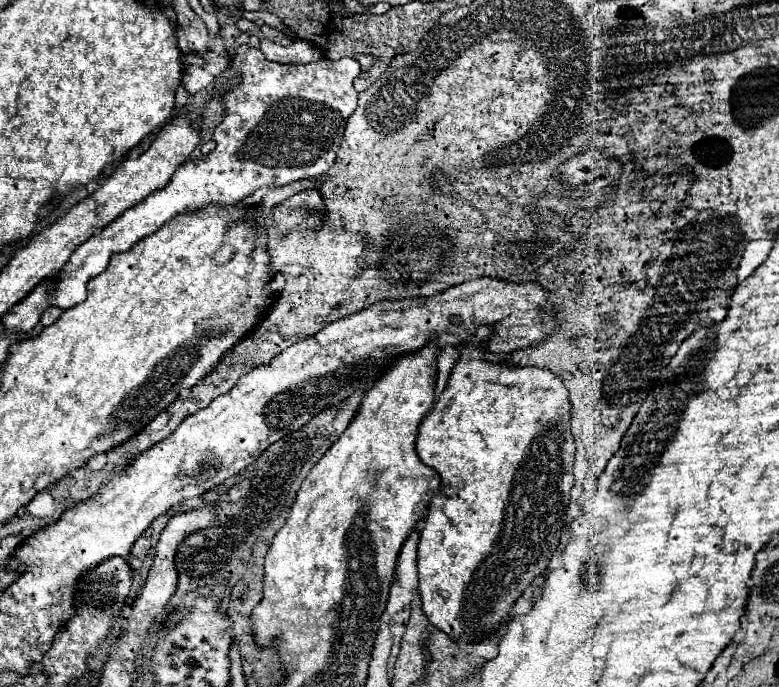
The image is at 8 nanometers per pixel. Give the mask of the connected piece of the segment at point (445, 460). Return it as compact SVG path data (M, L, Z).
M482 325L468 343L460 347L460 359L456 361L448 385L438 397L436 405L432 411L422 419L418 437L416 437L416 451L422 463L430 465L432 469L438 471L442 485L440 485L440 495L432 497L428 505L428 515L424 521L424 527L420 531L420 543L418 543L418 591L422 597L422 609L428 615L428 619L440 627L446 629L446 633L452 639L466 641L468 637L480 639L490 633L490 629L498 627L500 621L508 615L512 609L514 601L532 585L534 577L544 573L548 567L550 557L558 551L560 537L562 537L562 527L568 523L566 511L570 503L570 489L574 485L574 457L576 457L576 445L574 445L574 435L570 431L570 401L568 401L568 391L558 375L554 375L550 369L544 367L512 367L504 363L494 363L486 359L486 341L492 337L492 327Z

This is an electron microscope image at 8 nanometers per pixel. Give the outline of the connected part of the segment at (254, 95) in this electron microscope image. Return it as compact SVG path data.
M242 43L242 45L238 45L238 49L236 49L236 53L234 53L234 57L232 57L232 67L240 73L240 77L242 77L242 81L238 83L238 85L234 85L234 87L230 87L222 97L220 97L220 103L222 103L222 107L224 107L224 119L222 119L222 123L214 129L214 141L216 141L216 149L212 151L212 153L208 153L208 155L202 155L202 157L194 157L194 159L188 159L186 163L182 163L178 169L176 169L176 173L172 175L172 179L170 179L170 183L166 185L166 187L162 187L162 189L158 189L158 191L154 191L152 195L148 195L144 201L140 201L140 203L136 203L134 207L130 207L128 211L124 211L118 219L114 219L112 223L108 223L106 227L102 227L96 235L92 235L88 241L84 241L74 253L72 253L72 257L68 259L68 263L62 267L64 271L60 273L60 277L58 277L58 281L56 281L56 293L54 293L54 299L52 299L52 303L56 305L56 307L62 307L62 309L70 309L70 307L74 307L74 305L78 305L78 303L82 303L84 299L86 299L86 283L94 277L94 275L98 275L98 273L102 273L104 269L106 269L106 265L108 265L108 261L110 261L110 257L112 257L112 253L122 253L122 251L128 251L134 243L138 243L140 239L144 239L146 235L152 235L154 231L158 231L164 223L168 223L172 217L178 217L178 215L182 215L182 213L188 213L188 211L196 211L196 209L204 209L204 207L234 207L234 205L240 205L242 203L242 199L244 197L248 197L248 195L252 195L256 189L260 189L260 187L268 187L268 189L276 189L276 187L284 187L284 185L290 185L290 183L294 183L294 181L300 181L300 179L308 179L308 177L318 177L318 175L322 175L322 173L326 173L334 163L336 163L336 157L338 157L338 149L340 149L340 143L342 143L342 137L344 137L344 127L346 127L346 123L348 123L348 117L352 115L352 111L356 111L356 107L358 107L358 91L354 89L354 85L352 85L352 81L360 75L360 63L356 61L356 59L352 59L352 57L342 57L342 59L338 59L338 61L332 61L332 59L322 59L322 61L318 61L318 63L306 63L306 65L282 65L282 63L274 63L274 61L268 61L266 57L264 57L264 53L260 51L260 49L256 49L256 47L250 47L250 45L246 45L246 43Z

